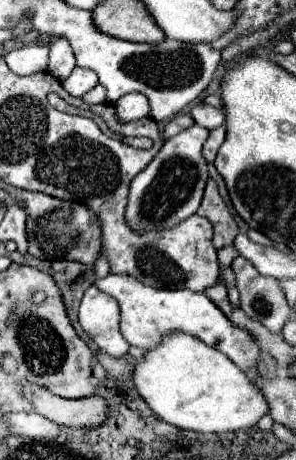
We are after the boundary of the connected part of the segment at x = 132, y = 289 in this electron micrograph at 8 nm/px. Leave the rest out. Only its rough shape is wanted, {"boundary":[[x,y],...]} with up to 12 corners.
{"boundary":[[128,274],[94,282],[118,300],[120,332],[148,350],[182,330],[256,368],[258,344],[202,294]]}

